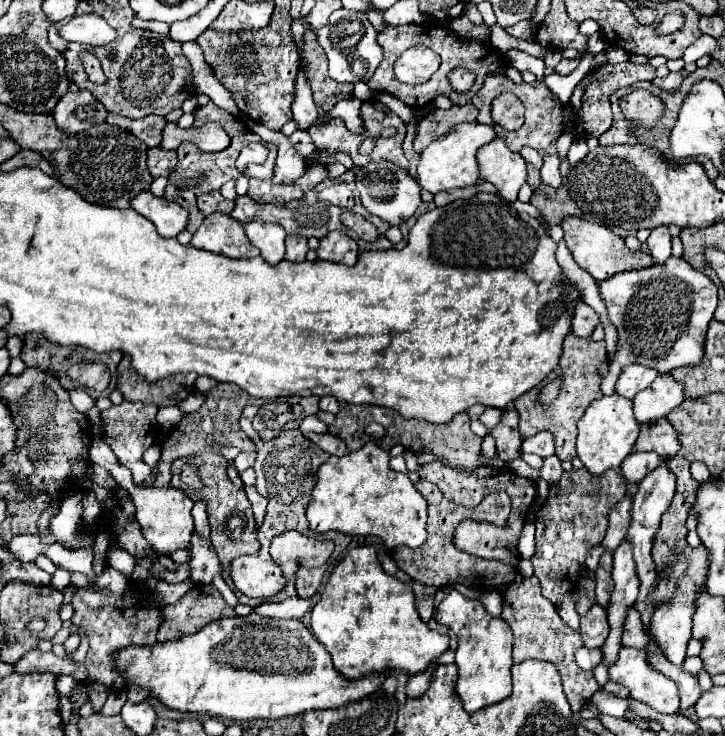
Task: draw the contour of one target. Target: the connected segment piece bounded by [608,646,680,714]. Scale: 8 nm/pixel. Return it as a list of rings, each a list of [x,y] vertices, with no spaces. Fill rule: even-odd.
[[[622,646],[616,664],[609,668],[609,680],[623,685],[634,700],[652,706],[660,714],[676,714],[680,704],[676,684],[652,670],[644,658],[646,654],[638,648]]]

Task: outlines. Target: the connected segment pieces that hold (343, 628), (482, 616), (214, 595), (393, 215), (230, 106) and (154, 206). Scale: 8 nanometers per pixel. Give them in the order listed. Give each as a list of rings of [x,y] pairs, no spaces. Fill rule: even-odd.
[[[360,546],[360,548],[350,550],[342,558],[342,562],[334,568],[334,572],[328,578],[326,588],[320,594],[318,604],[312,610],[310,628],[316,640],[320,640],[330,652],[334,668],[350,680],[360,678],[364,674],[372,674],[372,672],[384,672],[386,668],[418,674],[432,662],[432,658],[448,650],[448,640],[450,640],[446,634],[438,634],[430,630],[428,624],[420,620],[414,608],[412,590],[382,570],[376,558],[374,546]]]
[[[450,590],[438,604],[436,622],[448,626],[458,636],[456,666],[458,682],[456,692],[464,704],[464,710],[476,712],[484,706],[500,702],[512,692],[512,630],[502,618],[490,616],[478,600],[464,598],[458,590]]]
[[[210,584],[192,588],[178,600],[178,606],[162,608],[162,614],[166,620],[158,630],[158,642],[178,640],[182,636],[196,634],[212,620],[236,616],[234,608],[228,606],[222,594]]]
[[[372,162],[368,166],[362,166],[360,172],[356,174],[356,188],[360,192],[362,206],[370,214],[390,222],[392,226],[398,226],[402,220],[410,218],[416,212],[416,208],[420,206],[420,202],[422,202],[418,182],[412,180],[406,174],[406,170],[398,168],[392,162]]]
[[[184,42],[182,44],[182,50],[186,54],[186,58],[190,60],[192,64],[192,70],[194,70],[194,88],[198,94],[206,94],[216,106],[222,106],[226,112],[237,116],[237,120],[240,122],[240,110],[234,102],[234,98],[230,96],[228,90],[222,88],[222,84],[218,82],[218,78],[214,76],[212,68],[206,64],[204,56],[202,56],[202,48],[196,44],[196,42]]]
[[[140,192],[132,200],[132,208],[148,218],[164,238],[176,238],[188,226],[188,212],[180,204],[156,198],[152,192]]]

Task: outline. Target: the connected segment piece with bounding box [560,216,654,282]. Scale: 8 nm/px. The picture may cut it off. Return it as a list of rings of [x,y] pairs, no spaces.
[[[566,216],[562,222],[560,222],[562,230],[564,230],[564,242],[572,254],[572,258],[576,260],[576,264],[586,270],[594,280],[602,282],[606,280],[608,276],[614,276],[618,272],[626,272],[626,270],[640,270],[640,268],[648,268],[654,264],[652,256],[648,256],[646,252],[632,252],[626,248],[624,240],[614,234],[610,228],[606,226],[600,226],[600,224],[594,224],[590,220],[582,220],[582,218],[576,218],[576,216]]]

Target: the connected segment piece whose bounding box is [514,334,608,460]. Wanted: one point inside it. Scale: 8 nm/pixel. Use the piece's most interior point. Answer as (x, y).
(584, 362)

